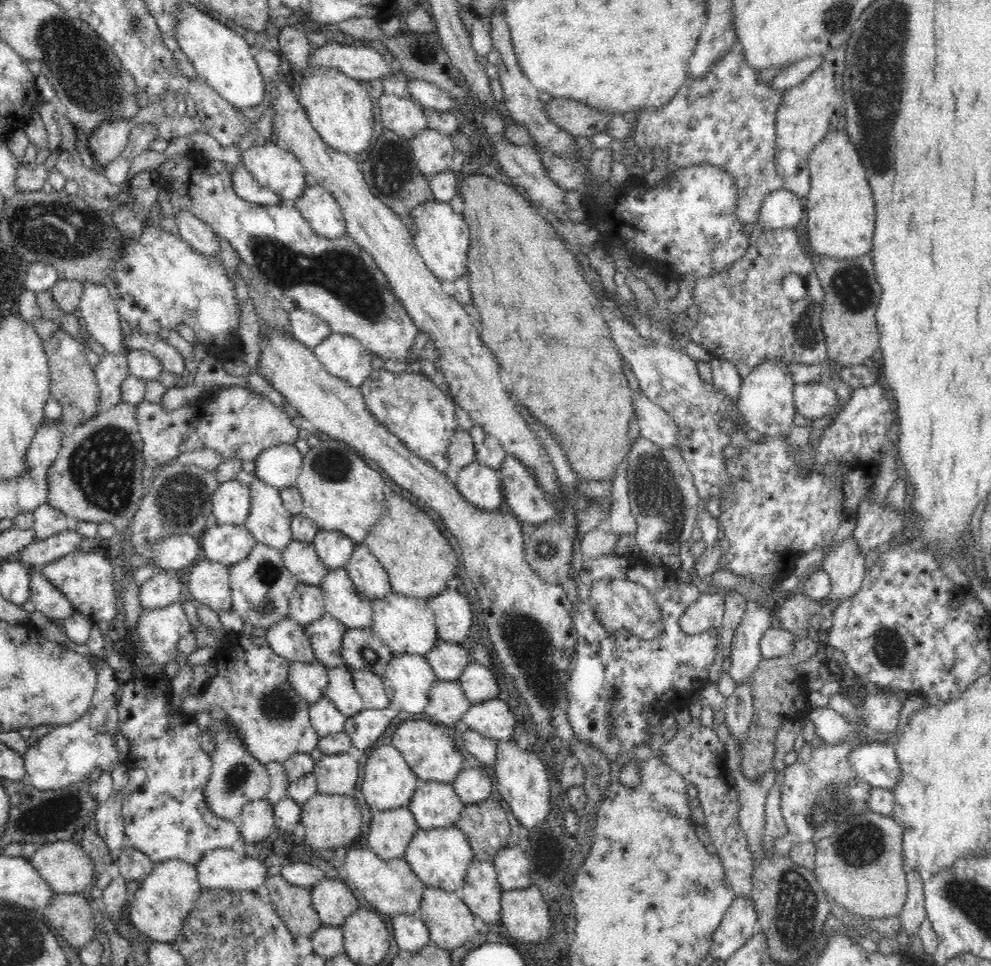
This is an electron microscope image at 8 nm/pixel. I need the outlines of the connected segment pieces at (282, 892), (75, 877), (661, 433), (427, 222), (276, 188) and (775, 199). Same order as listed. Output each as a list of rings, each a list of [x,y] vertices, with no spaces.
[[[283,876],[268,877],[265,885],[270,903],[294,938],[310,936],[323,925],[313,907],[310,888],[290,884]]]
[[[46,844],[28,859],[56,893],[82,893],[96,880],[95,865],[79,844]]]
[[[642,391],[632,397],[633,412],[641,428],[641,436],[660,447],[678,447],[679,430],[672,417],[654,404]]]
[[[432,200],[416,206],[405,219],[405,225],[412,235],[415,247],[425,265],[441,280],[455,282],[456,278],[467,274],[470,231],[464,217],[454,212],[449,202]]]
[[[276,142],[265,143],[248,148],[243,152],[243,163],[246,169],[252,173],[252,176],[268,191],[275,192],[283,202],[292,202],[298,200],[306,188],[304,181],[305,170],[302,163],[296,159],[296,156],[288,150],[279,148]]]
[[[788,189],[769,192],[762,201],[757,222],[763,232],[776,228],[795,228],[802,218],[801,197]]]

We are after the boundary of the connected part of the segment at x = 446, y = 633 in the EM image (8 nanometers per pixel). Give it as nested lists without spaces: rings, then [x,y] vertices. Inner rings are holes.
[[[443,590],[428,599],[428,606],[436,619],[439,638],[449,643],[462,644],[472,625],[472,608],[468,598],[454,590]]]

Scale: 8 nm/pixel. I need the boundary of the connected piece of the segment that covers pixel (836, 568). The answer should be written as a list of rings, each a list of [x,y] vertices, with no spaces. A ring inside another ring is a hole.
[[[853,536],[844,539],[823,558],[821,568],[829,574],[831,580],[831,591],[827,600],[838,600],[834,604],[839,606],[860,590],[867,573],[864,567],[865,559],[866,555],[856,547]]]

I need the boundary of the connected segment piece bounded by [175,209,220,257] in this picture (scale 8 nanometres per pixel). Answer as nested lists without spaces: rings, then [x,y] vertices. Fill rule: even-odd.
[[[186,209],[175,214],[175,222],[181,238],[190,243],[192,248],[204,255],[218,257],[220,242],[212,226]]]

